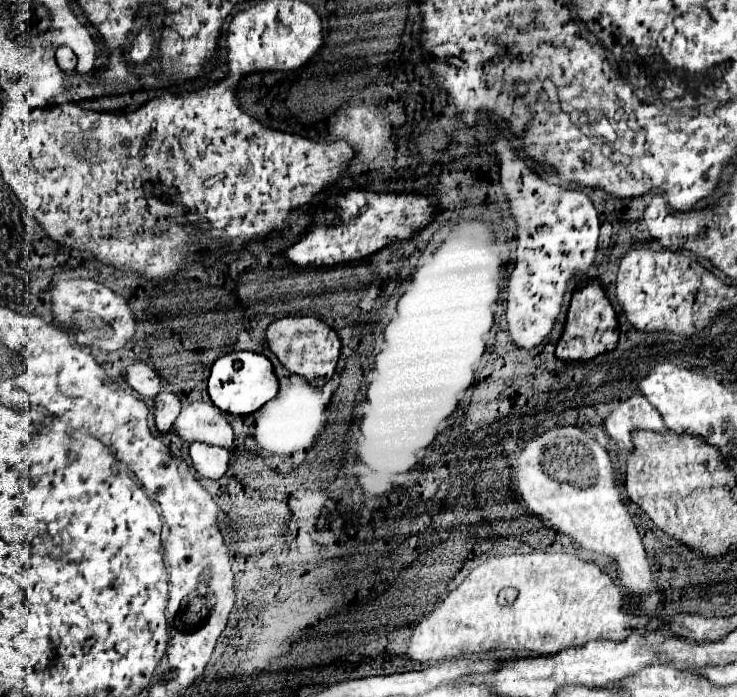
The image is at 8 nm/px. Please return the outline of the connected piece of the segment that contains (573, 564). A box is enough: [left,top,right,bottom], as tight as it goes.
[408,553,638,661]

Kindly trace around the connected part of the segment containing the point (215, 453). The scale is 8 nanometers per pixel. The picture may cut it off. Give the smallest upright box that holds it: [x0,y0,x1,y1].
[190,443,230,479]

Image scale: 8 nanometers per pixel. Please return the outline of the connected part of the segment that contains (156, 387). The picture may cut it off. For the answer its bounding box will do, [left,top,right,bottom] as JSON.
[126,363,160,399]

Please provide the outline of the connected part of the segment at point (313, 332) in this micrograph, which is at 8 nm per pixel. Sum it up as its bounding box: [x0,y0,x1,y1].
[266,317,340,387]

